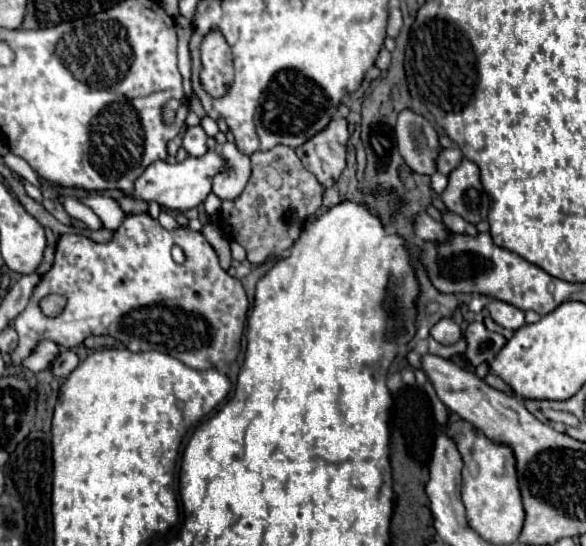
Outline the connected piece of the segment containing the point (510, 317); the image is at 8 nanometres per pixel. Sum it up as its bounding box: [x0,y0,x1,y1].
[487,300,525,330]

